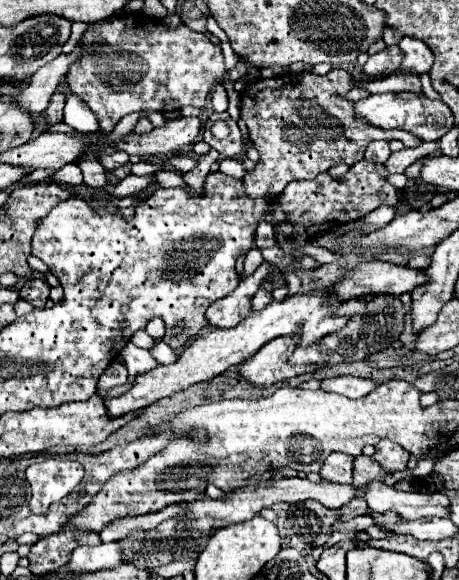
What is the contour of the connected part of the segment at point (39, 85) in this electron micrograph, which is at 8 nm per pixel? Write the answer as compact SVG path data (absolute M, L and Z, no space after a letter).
M76 46L76 50L72 54L60 54L56 60L52 60L48 66L42 66L36 76L32 76L30 84L22 86L22 94L16 100L16 106L28 108L34 114L40 114L46 110L52 94L56 92L58 84L64 80L68 66L78 58L80 48Z

